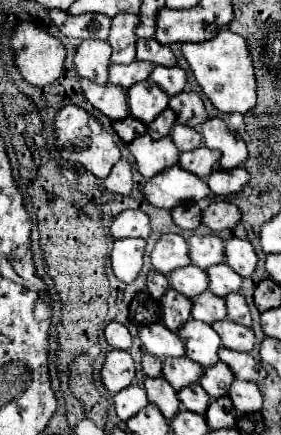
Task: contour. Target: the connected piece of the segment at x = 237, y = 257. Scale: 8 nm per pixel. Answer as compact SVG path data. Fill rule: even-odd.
M232 237L230 241L226 241L226 263L242 277L242 275L254 273L258 257L256 257L250 241Z

